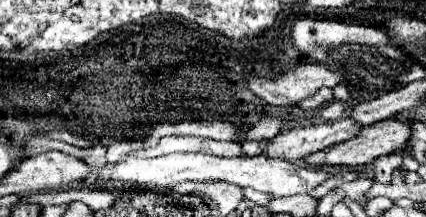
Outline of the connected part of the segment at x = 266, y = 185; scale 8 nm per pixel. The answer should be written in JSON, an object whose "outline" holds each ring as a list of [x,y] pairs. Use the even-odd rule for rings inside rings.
{"outline":[[[166,154],[160,158],[152,158],[152,160],[138,160],[138,158],[128,158],[124,162],[118,162],[114,166],[112,172],[112,180],[122,180],[122,182],[130,182],[130,184],[138,184],[142,188],[172,188],[178,182],[214,182],[214,180],[222,180],[222,182],[232,182],[236,186],[242,188],[254,188],[272,196],[294,196],[294,194],[306,194],[310,190],[314,190],[316,186],[320,186],[324,180],[332,178],[334,174],[324,172],[324,170],[312,170],[306,168],[302,164],[292,164],[292,162],[284,162],[284,160],[276,160],[270,158],[266,154],[260,156],[248,156],[248,158],[220,158],[220,156],[212,156],[212,154]]]}

